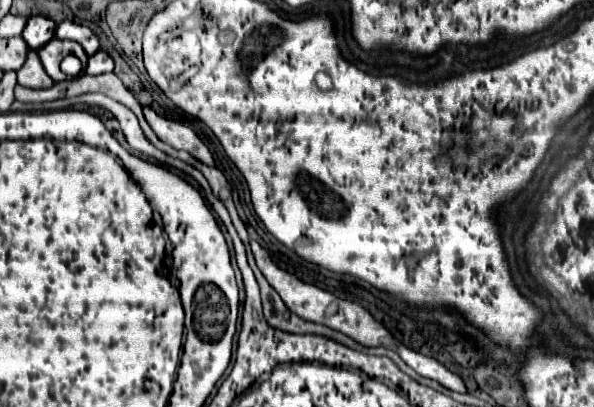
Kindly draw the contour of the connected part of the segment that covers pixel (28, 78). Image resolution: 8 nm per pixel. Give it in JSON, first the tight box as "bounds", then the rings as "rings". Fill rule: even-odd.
{"bounds":[18,49,54,89],"rings":[[[32,49],[28,51],[26,63],[18,71],[18,83],[22,87],[32,87],[32,89],[44,89],[44,87],[52,87],[54,85],[54,81],[46,75],[38,53],[32,51]]]}

